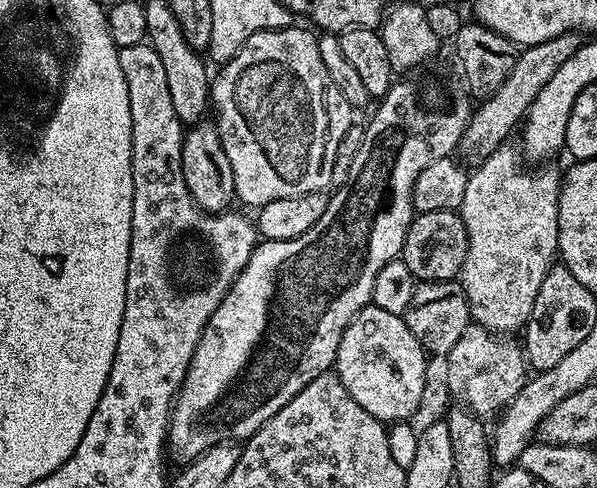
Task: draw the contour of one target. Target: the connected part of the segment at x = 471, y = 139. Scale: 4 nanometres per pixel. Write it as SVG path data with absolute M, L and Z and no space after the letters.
M573 32L554 36L554 40L542 40L542 44L525 46L517 53L516 63L510 76L506 76L506 80L502 80L498 89L473 109L472 119L468 121L466 130L462 132L458 154L469 167L479 166L499 146L505 145L512 128L519 127L523 123L524 116L527 114L534 96L538 96L542 84L546 84L546 80L550 80L550 76L554 76L554 72L558 72L558 68L562 68L562 64L566 64L566 60L570 60L570 56L574 56L574 52L578 52L581 44L581 35Z

